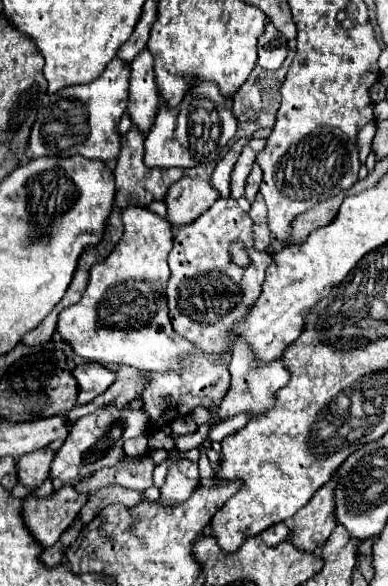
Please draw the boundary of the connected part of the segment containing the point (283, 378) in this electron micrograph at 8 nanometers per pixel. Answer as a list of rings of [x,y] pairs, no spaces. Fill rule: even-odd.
[[[235,343],[237,347],[233,349],[233,359],[231,359],[231,385],[229,393],[223,397],[221,405],[217,407],[217,417],[219,421],[229,421],[239,413],[247,413],[251,417],[263,415],[265,411],[273,409],[277,401],[277,391],[285,387],[289,381],[289,371],[285,369],[281,359],[275,359],[271,363],[255,363],[255,357],[249,353],[249,347],[245,343]]]

